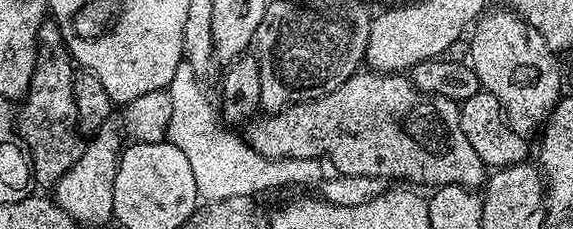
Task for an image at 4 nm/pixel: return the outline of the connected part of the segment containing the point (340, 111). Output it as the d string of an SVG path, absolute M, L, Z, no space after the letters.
M357 71L346 79L346 83L342 83L342 87L313 101L298 101L277 113L257 116L247 122L246 129L248 145L266 157L326 159L329 166L332 164L336 168L333 170L337 174L346 177L387 177L396 183L421 181L427 187L461 185L475 190L479 190L486 181L484 160L474 147L470 147L470 139L466 139L462 132L459 104L418 91L411 79L398 73Z

